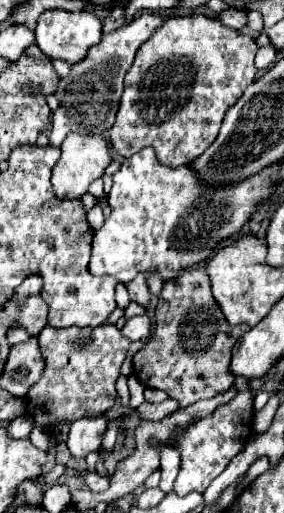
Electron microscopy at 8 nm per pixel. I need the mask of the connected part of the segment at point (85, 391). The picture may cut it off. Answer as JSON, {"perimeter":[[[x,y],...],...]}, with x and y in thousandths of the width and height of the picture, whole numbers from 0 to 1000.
{"perimeter":[[[359,632],[338,639],[148,639],[134,651],[141,682],[162,702],[148,737],[99,764],[106,799],[127,830],[162,834],[239,819],[246,827],[289,811],[352,811],[401,791],[408,741],[451,686],[451,659],[408,635]]]}

